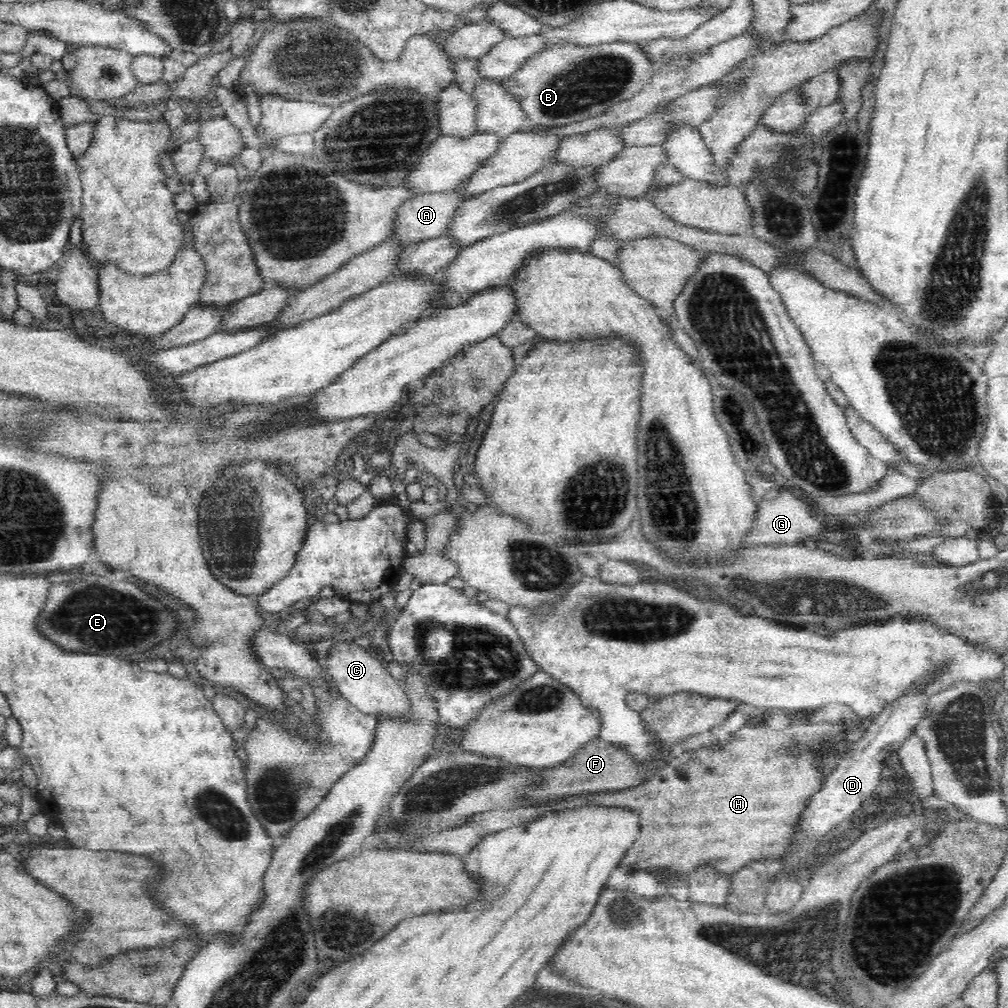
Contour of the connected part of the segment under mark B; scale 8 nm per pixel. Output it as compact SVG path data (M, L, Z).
M638 43L552 45L526 58L526 62L522 62L522 66L518 66L518 70L501 84L522 107L527 125L552 128L594 118L608 106L636 96L651 82L656 69L638 49Z

